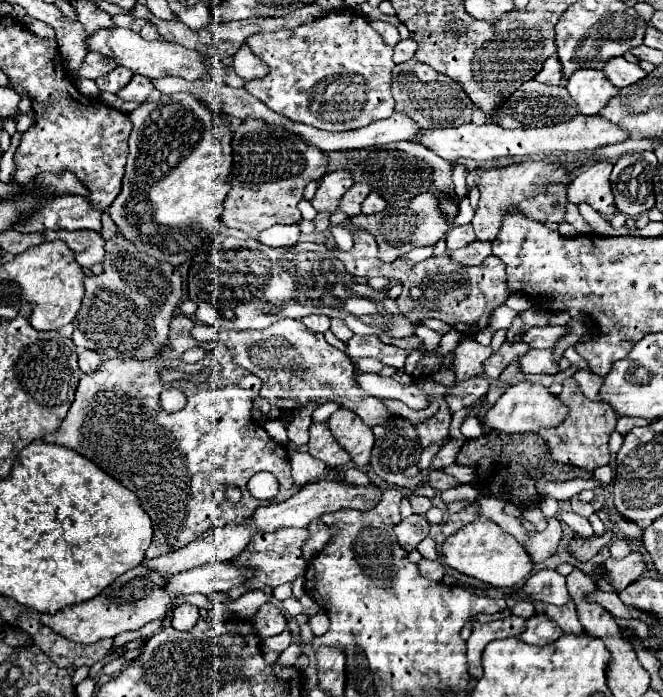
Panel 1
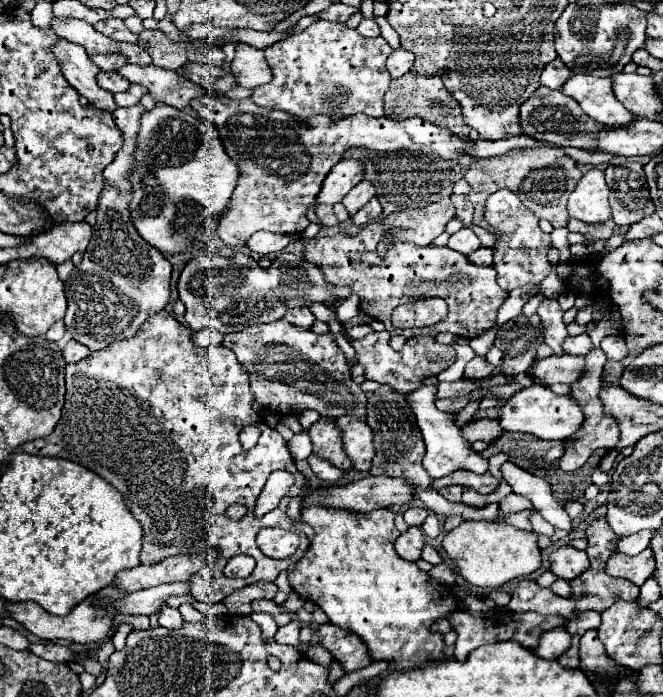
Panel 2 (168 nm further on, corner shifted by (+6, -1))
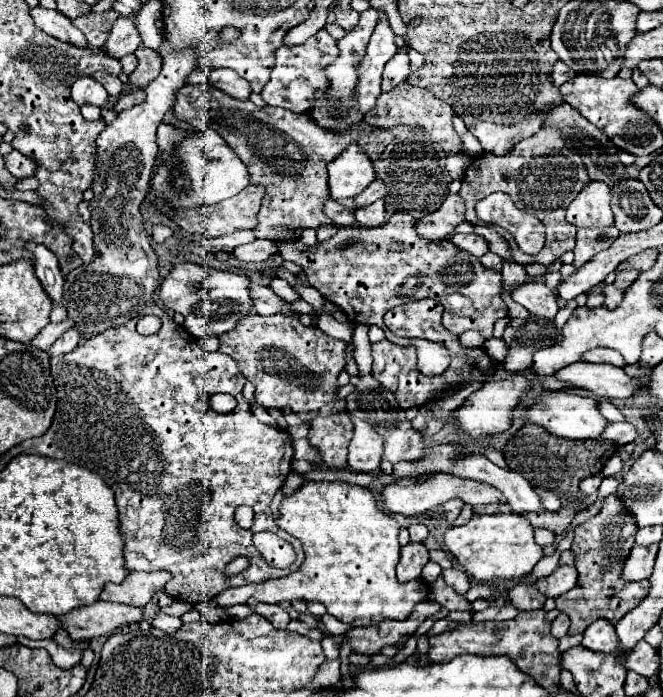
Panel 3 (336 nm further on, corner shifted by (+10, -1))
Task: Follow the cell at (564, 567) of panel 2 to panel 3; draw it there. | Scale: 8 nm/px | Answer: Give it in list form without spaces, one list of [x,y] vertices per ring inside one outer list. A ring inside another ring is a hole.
[[[560,565],[552,575],[542,577],[536,581],[536,587],[546,595],[546,597],[558,597],[566,591],[570,591],[576,585],[578,573],[574,565]]]

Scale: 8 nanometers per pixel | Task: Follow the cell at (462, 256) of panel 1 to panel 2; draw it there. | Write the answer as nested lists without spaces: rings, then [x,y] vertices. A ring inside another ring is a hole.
[[[480,247],[480,249],[474,251],[472,255],[468,255],[468,259],[470,259],[474,265],[492,265],[492,249]]]

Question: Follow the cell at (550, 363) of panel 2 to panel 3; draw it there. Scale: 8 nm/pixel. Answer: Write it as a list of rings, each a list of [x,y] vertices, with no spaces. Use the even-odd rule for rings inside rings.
[[[576,361],[572,365],[562,367],[558,373],[554,373],[558,381],[572,383],[574,387],[586,389],[594,393],[596,397],[616,397],[626,399],[632,397],[634,391],[642,385],[628,377],[620,367],[614,367],[610,363],[588,363],[588,361]]]

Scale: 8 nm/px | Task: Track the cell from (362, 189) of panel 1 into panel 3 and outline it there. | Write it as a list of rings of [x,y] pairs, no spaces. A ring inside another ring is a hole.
[[[376,179],[376,181],[372,181],[360,195],[354,197],[354,205],[356,205],[356,207],[366,207],[366,205],[374,203],[376,199],[380,199],[380,197],[384,197],[384,195],[386,195],[386,187],[384,187],[384,183],[382,183],[380,179]]]

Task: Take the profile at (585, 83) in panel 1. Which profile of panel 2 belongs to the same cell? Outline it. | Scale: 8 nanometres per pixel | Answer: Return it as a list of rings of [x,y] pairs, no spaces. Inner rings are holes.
[[[572,75],[564,87],[564,95],[578,101],[584,113],[606,127],[628,127],[634,123],[634,115],[614,97],[612,79],[598,79],[594,75]]]

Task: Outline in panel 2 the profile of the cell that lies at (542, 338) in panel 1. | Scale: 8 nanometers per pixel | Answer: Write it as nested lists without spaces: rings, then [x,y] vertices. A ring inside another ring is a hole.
[[[584,333],[584,335],[578,335],[578,337],[566,337],[566,341],[562,343],[562,349],[570,355],[582,355],[584,357],[594,349],[594,345],[592,345],[590,337]]]

